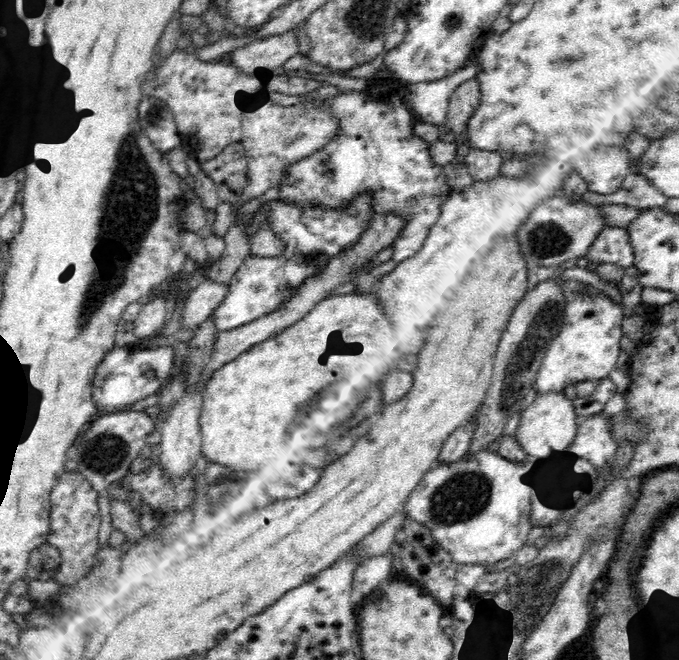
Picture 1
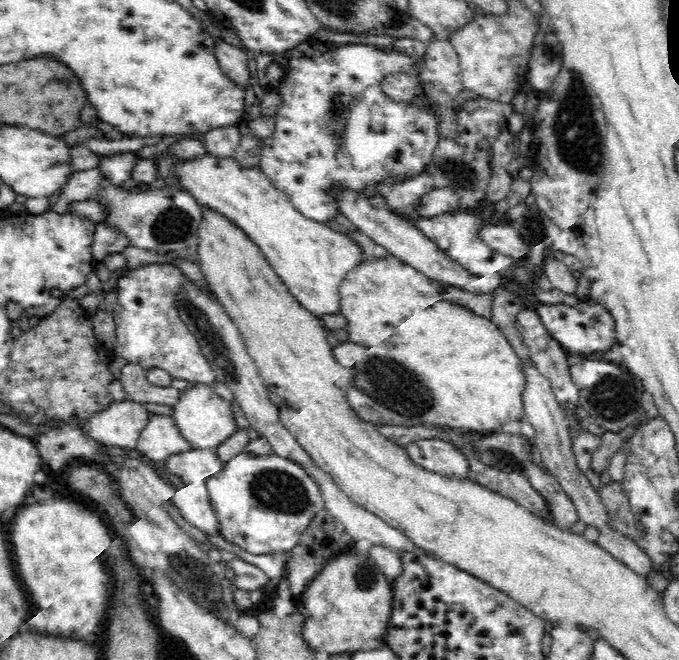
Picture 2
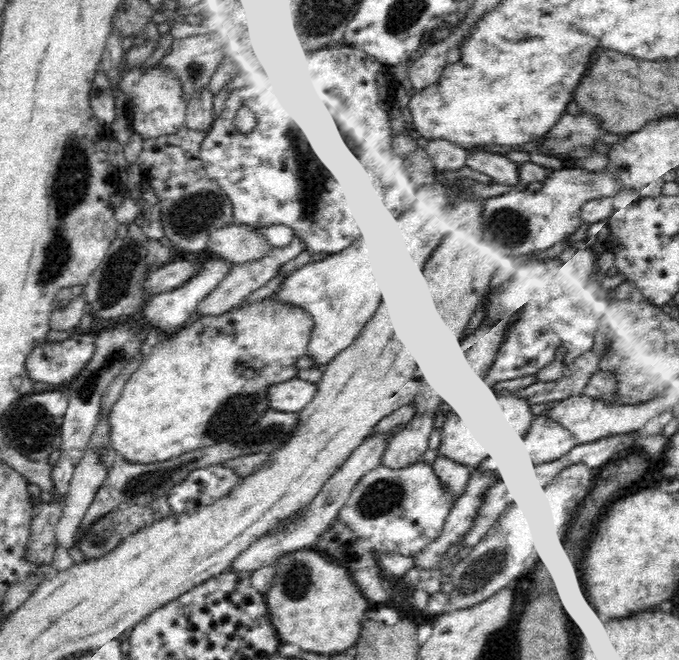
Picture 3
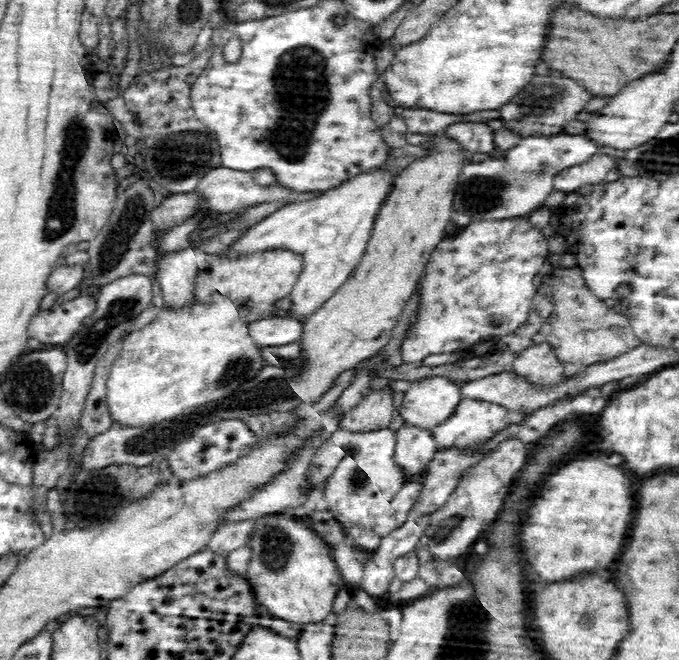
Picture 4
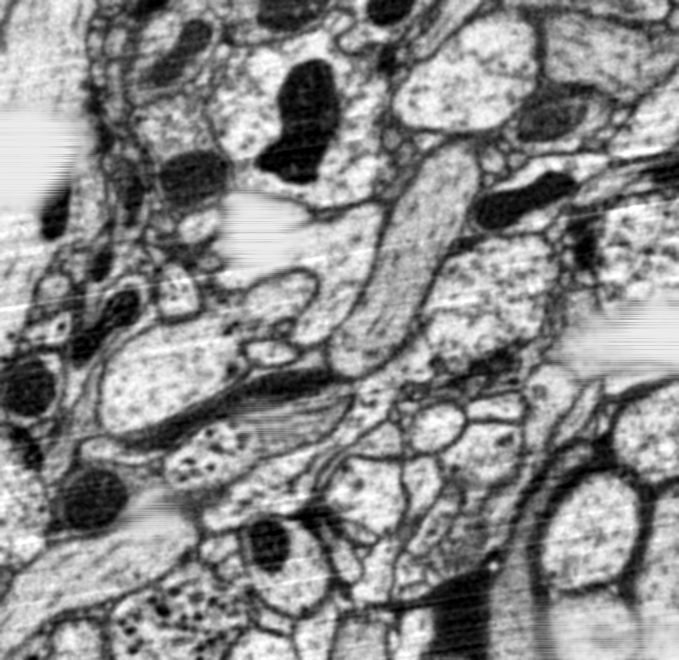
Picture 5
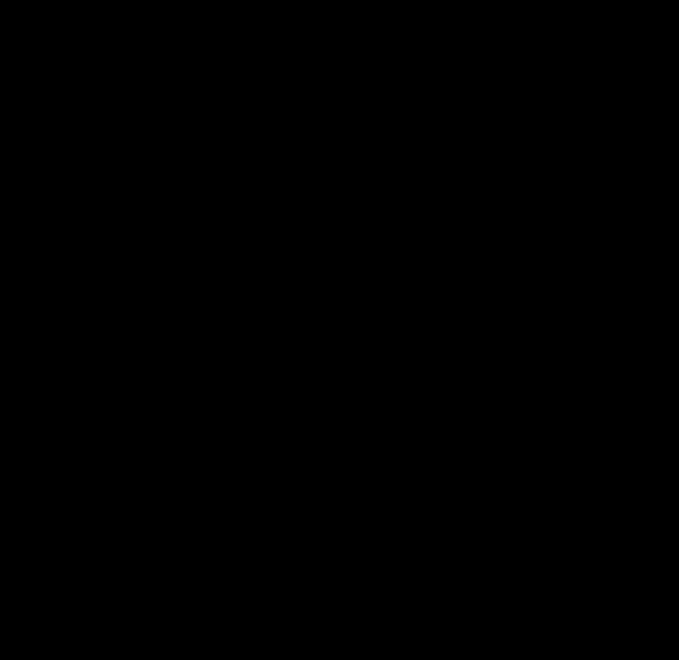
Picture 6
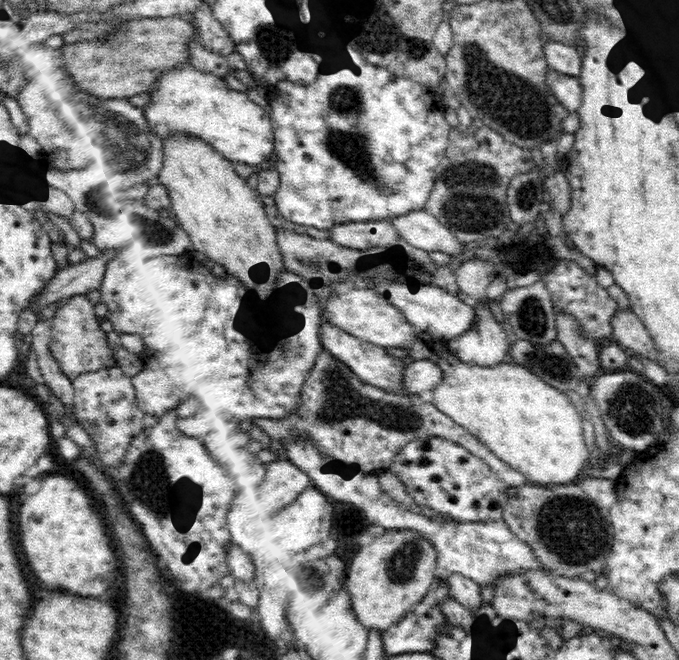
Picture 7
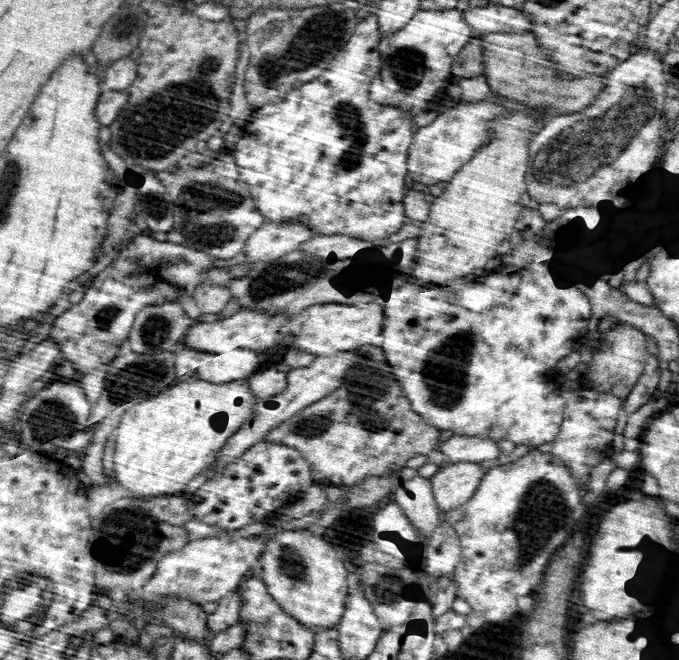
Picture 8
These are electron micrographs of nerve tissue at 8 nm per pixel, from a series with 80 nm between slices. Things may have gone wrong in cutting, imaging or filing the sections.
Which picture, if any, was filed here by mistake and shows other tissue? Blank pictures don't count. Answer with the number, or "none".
none

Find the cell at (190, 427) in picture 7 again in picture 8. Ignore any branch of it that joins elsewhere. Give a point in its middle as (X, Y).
(458, 449)

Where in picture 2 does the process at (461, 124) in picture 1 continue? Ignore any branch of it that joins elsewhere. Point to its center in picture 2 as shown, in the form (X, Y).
(233, 62)

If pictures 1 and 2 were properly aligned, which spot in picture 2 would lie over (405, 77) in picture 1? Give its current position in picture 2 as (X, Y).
(294, 43)

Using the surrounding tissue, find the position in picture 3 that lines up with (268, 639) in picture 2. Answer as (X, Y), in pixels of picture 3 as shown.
(407, 640)

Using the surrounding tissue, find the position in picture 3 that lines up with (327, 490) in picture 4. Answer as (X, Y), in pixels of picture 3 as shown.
(344, 513)

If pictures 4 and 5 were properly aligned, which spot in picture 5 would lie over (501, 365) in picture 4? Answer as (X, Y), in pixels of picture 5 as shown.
(513, 383)

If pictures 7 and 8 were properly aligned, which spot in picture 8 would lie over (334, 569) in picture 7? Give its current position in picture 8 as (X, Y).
(368, 578)

